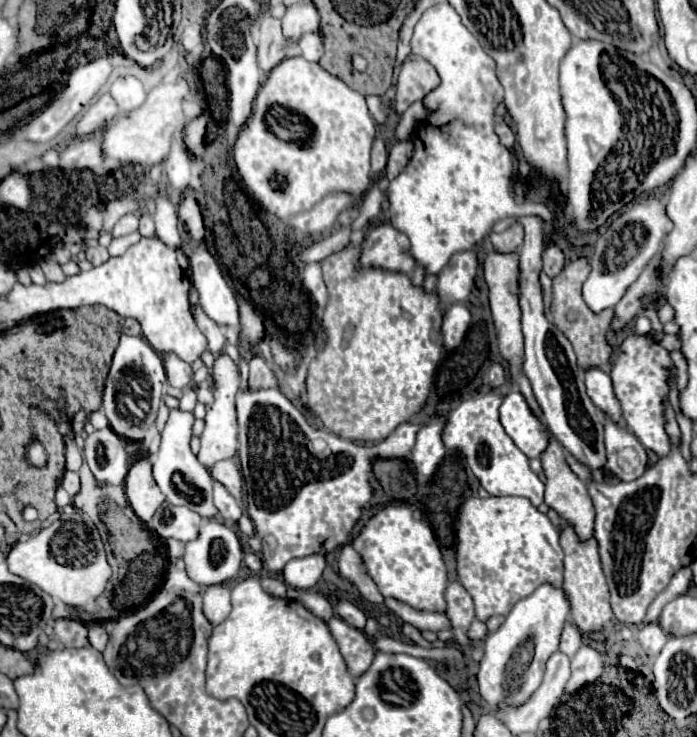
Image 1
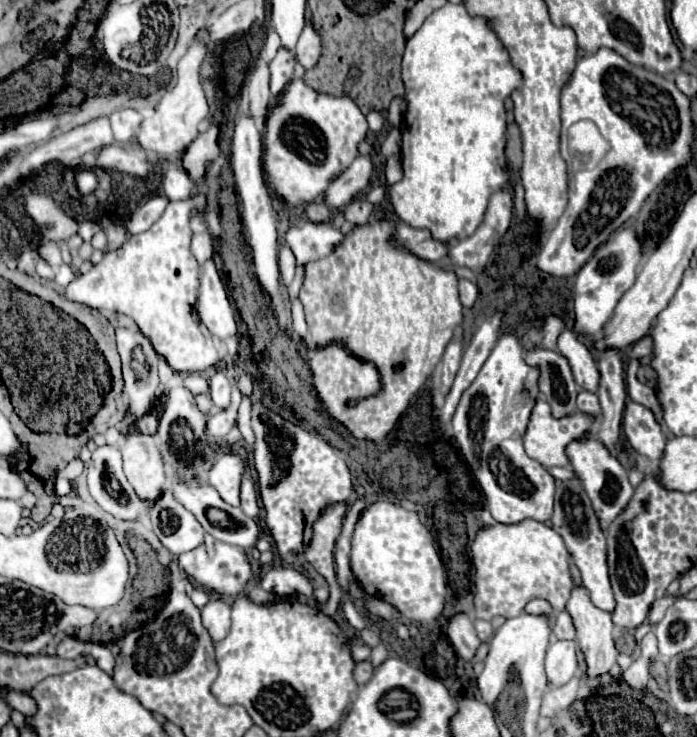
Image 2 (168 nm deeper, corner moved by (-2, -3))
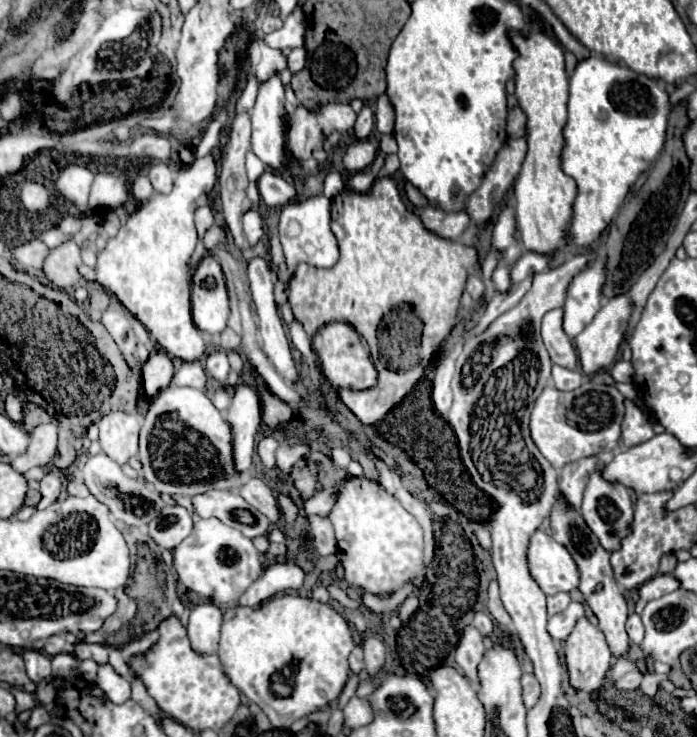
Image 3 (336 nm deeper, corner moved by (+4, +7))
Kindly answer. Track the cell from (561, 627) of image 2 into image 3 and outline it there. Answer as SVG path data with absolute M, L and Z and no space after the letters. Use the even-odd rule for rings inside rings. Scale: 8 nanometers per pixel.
M555 593L555 595L549 595L549 597L547 597L547 613L549 613L549 615L561 613L563 609L567 609L569 603L571 603L569 593Z

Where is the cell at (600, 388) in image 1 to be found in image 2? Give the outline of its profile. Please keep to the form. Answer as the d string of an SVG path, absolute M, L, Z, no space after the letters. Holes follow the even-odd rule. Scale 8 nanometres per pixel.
M569 329L559 335L557 345L559 345L559 351L569 359L577 385L589 393L597 393L601 373L597 371L597 363L595 363L593 355L589 353L589 349L583 343L579 343L575 333Z

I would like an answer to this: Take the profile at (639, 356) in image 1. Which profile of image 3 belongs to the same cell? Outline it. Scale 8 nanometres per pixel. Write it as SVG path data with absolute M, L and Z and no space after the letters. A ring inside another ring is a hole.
M629 399L625 401L625 407L627 407L627 411L625 411L623 433L621 433L623 445L631 447L631 445L639 445L643 441L649 441L655 435L655 431L651 427L649 419L645 417L645 413L639 407L631 405Z

